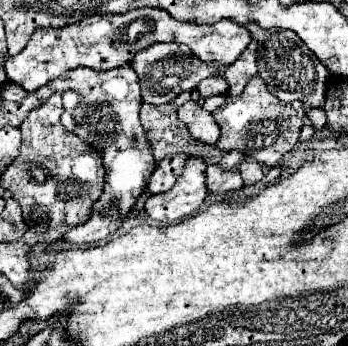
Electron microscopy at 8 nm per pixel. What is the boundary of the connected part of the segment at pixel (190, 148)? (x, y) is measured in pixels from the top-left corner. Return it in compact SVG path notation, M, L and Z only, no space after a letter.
M193 89L193 91L185 91L181 93L175 101L171 101L169 105L159 105L159 107L153 107L149 103L143 103L141 107L141 125L147 133L147 139L151 143L151 149L153 149L153 157L157 159L157 163L165 157L165 155L171 155L171 153L185 153L185 155L199 155L199 157L207 157L211 159L213 163L219 163L223 165L225 169L233 169L237 167L245 155L241 155L241 151L217 151L217 147L205 147L205 143L197 143L193 137L189 137L189 129L185 127L185 123L181 123L181 119L177 119L177 111L181 109L181 105L185 105L187 101L199 101L199 93Z

